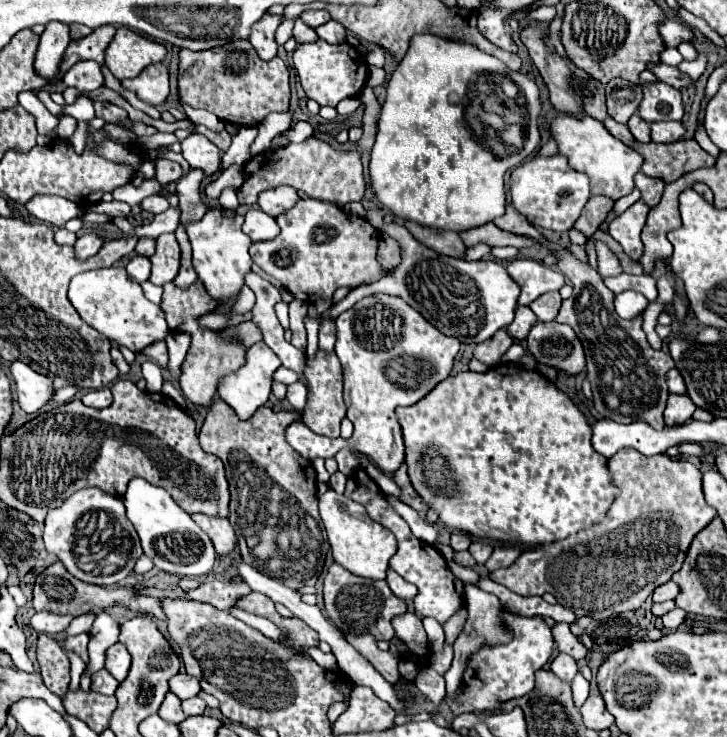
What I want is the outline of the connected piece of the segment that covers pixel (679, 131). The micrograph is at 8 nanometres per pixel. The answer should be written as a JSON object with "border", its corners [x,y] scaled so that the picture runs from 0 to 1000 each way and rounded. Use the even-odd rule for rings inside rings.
{"border":[[[898,166],[895,168],[895,190],[898,193],[931,193],[942,182],[937,166]]]}

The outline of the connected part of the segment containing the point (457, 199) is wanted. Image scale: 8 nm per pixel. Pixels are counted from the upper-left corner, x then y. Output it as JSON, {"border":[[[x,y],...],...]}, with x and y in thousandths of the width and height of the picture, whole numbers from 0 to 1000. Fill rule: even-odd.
{"border":[[[571,46],[563,57],[563,68],[554,81],[543,90],[538,109],[532,111],[532,130],[524,147],[524,157],[519,166],[519,187],[510,209],[510,247],[513,258],[535,288],[552,293],[557,299],[568,299],[579,307],[596,307],[623,315],[637,315],[651,307],[664,307],[684,293],[695,290],[695,233],[714,225],[722,214],[733,209],[739,201],[744,182],[740,159],[744,151],[741,119],[735,109],[715,96],[702,95],[689,81],[673,76],[651,60],[634,54],[604,52],[596,46]],[[664,98],[682,99],[700,104],[724,133],[726,167],[719,186],[719,201],[708,212],[684,214],[678,206],[662,201],[645,182],[640,168],[640,130],[645,122],[645,111],[656,109]]]}

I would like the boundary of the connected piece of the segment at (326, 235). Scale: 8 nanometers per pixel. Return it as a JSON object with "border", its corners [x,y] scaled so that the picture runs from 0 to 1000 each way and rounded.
{"border":[[[411,269],[400,285],[381,293],[381,304],[387,318],[370,328],[351,328],[343,342],[362,369],[387,380],[414,410],[431,412],[444,402],[458,402],[469,388],[488,391],[527,374],[519,355],[521,320],[505,296],[477,290],[455,274]]]}

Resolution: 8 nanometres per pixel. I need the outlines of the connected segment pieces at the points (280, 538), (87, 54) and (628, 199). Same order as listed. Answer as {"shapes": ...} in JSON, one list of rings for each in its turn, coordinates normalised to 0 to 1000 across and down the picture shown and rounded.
{"shapes":[[[[296,537],[274,586],[274,600],[282,613],[296,616],[309,630],[318,665],[315,708],[326,725],[334,760],[348,765],[359,779],[411,801],[428,795],[428,787],[436,787],[442,779],[453,735],[436,692],[436,646],[431,630],[392,597],[392,583],[406,567],[411,567],[406,556],[376,559],[362,551],[343,570],[331,573]]],[[[139,35],[139,38],[133,38],[128,46],[117,49],[117,52],[98,54],[89,73],[87,73],[87,84],[84,84],[84,92],[81,92],[81,109],[87,109],[87,100],[100,87],[106,87],[111,81],[131,81],[131,84],[142,87],[144,68],[147,68],[155,49],[158,49],[155,35]]],[[[873,255],[865,266],[857,266],[857,269],[851,269],[849,274],[846,274],[846,282],[843,282],[843,288],[849,288],[849,290],[854,290],[857,285],[862,285],[868,277],[873,277],[876,271],[882,269],[882,263],[879,263],[879,255]]]]}

